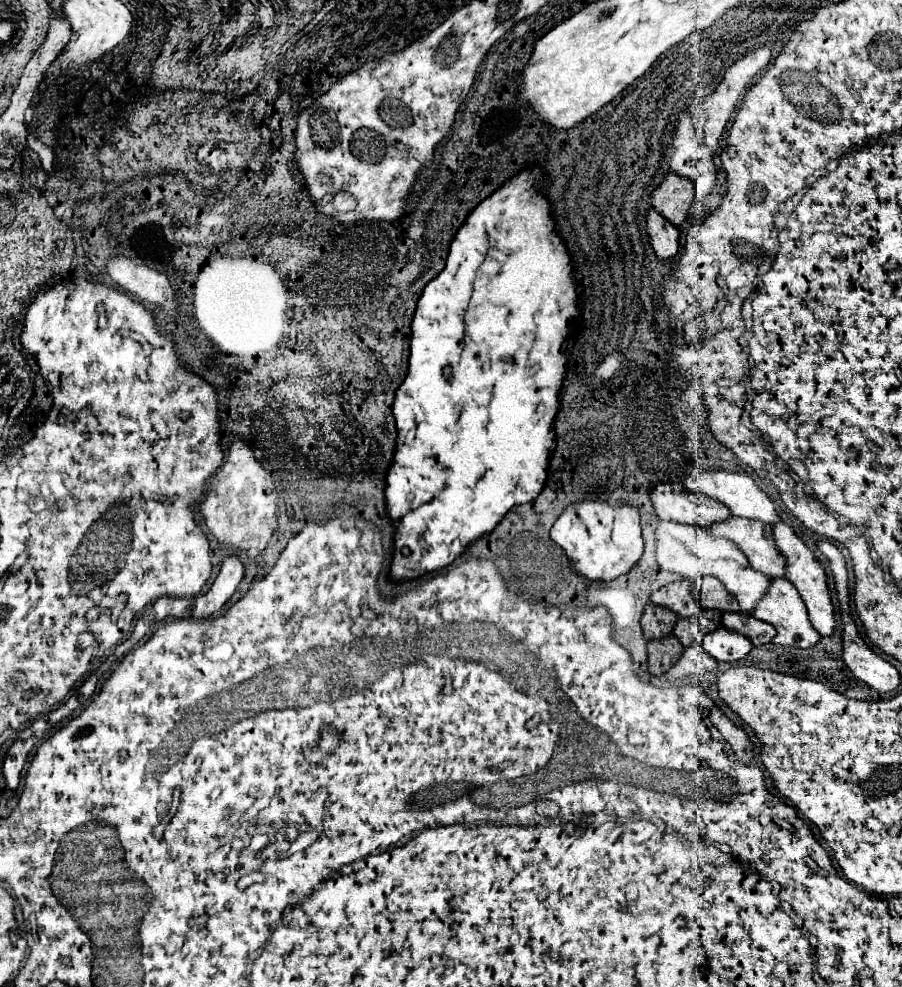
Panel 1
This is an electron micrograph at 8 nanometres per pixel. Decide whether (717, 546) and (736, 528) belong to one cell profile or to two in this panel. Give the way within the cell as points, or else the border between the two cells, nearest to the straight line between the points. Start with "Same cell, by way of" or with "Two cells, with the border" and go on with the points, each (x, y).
Two cells, with the border (707, 529), (708, 533), (716, 537), (728, 538), (740, 548), (740, 551), (744, 553), (750, 565), (756, 571), (760, 571), (760, 573), (773, 578)

